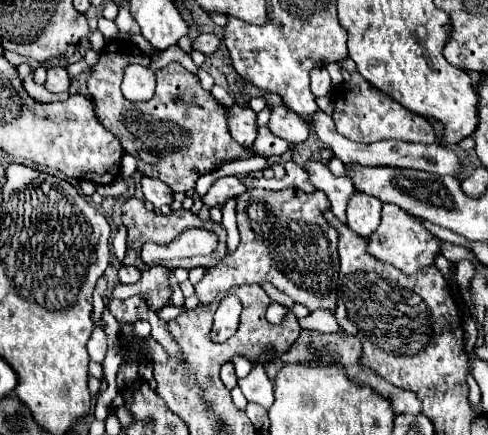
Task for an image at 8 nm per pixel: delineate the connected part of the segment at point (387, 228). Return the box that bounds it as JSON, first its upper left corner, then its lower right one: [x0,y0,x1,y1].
[369,204,439,274]

